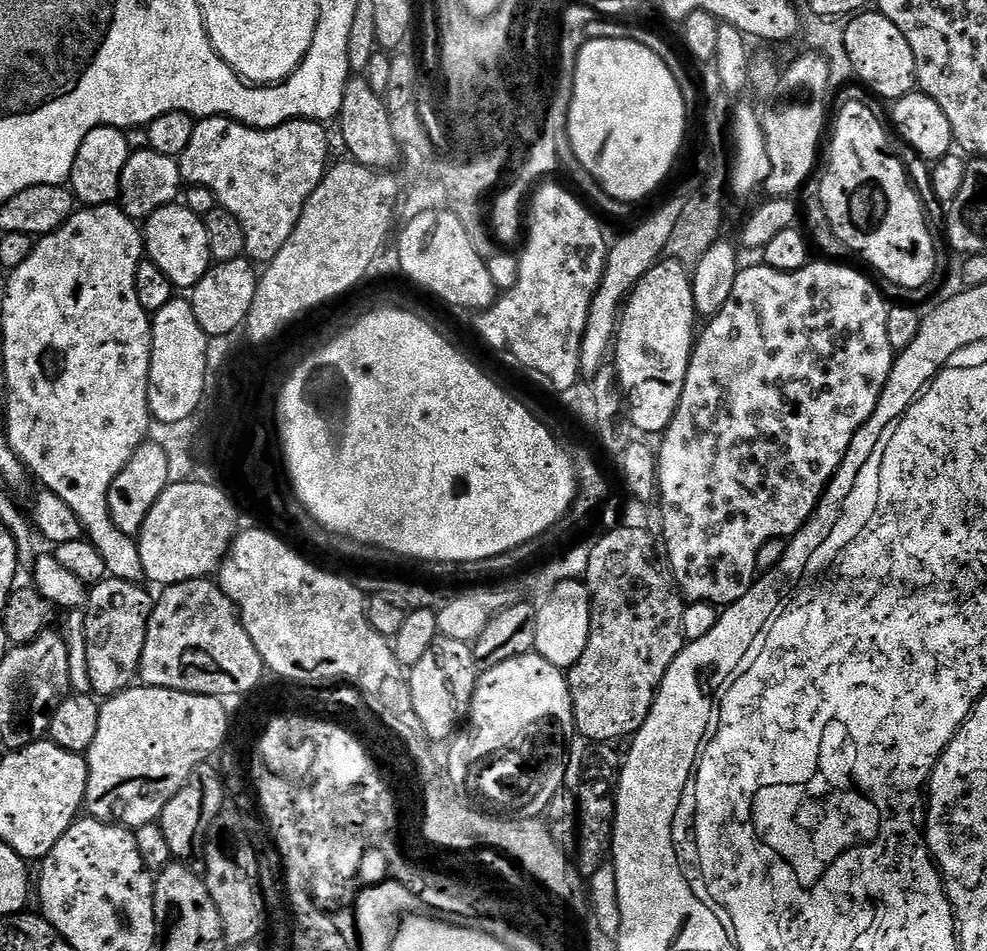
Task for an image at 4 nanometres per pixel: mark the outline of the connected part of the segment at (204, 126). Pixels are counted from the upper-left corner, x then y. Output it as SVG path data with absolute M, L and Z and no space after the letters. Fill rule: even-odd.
M206 116L196 120L190 146L180 157L180 179L189 185L200 185L213 192L219 207L226 209L242 226L247 259L267 265L294 234L294 226L316 187L329 167L328 132L318 120L287 120L276 128L250 128L227 116Z

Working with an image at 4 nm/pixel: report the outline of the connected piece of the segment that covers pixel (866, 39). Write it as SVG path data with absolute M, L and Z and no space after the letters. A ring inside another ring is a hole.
M869 10L850 23L846 31L846 51L853 63L855 79L861 80L872 92L877 92L887 102L901 100L917 87L916 59L910 42L879 10Z

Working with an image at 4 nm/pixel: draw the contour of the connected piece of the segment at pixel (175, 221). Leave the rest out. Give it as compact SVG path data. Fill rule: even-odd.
M173 202L150 214L143 225L142 235L147 259L152 259L157 270L176 288L195 288L213 263L204 221L183 203Z

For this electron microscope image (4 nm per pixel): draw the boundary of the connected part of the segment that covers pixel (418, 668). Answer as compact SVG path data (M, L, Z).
M440 636L432 643L430 650L426 650L426 654L422 654L422 658L418 658L418 662L411 665L409 672L412 673L408 676L406 692L413 696L414 710L418 712L418 716L422 720L422 726L428 732L429 739L432 742L444 739L447 741L457 731L456 723L459 720L461 723L465 719L468 703L472 700L472 695L476 689L478 669L476 660L472 657L471 647L465 641L451 640L445 636Z

